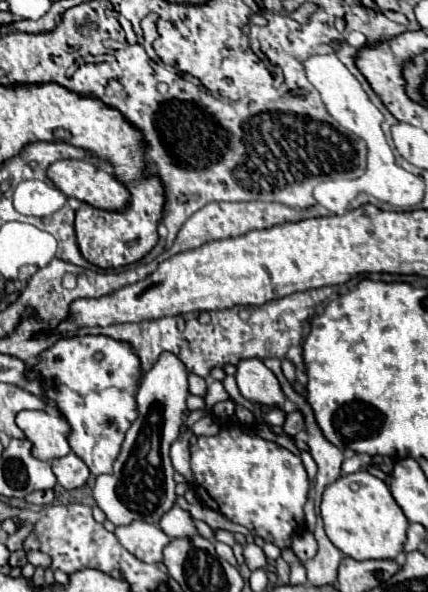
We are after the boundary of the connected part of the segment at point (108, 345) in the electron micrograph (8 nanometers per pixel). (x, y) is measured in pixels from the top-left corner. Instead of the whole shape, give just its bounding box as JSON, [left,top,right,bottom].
[31,335,141,475]

